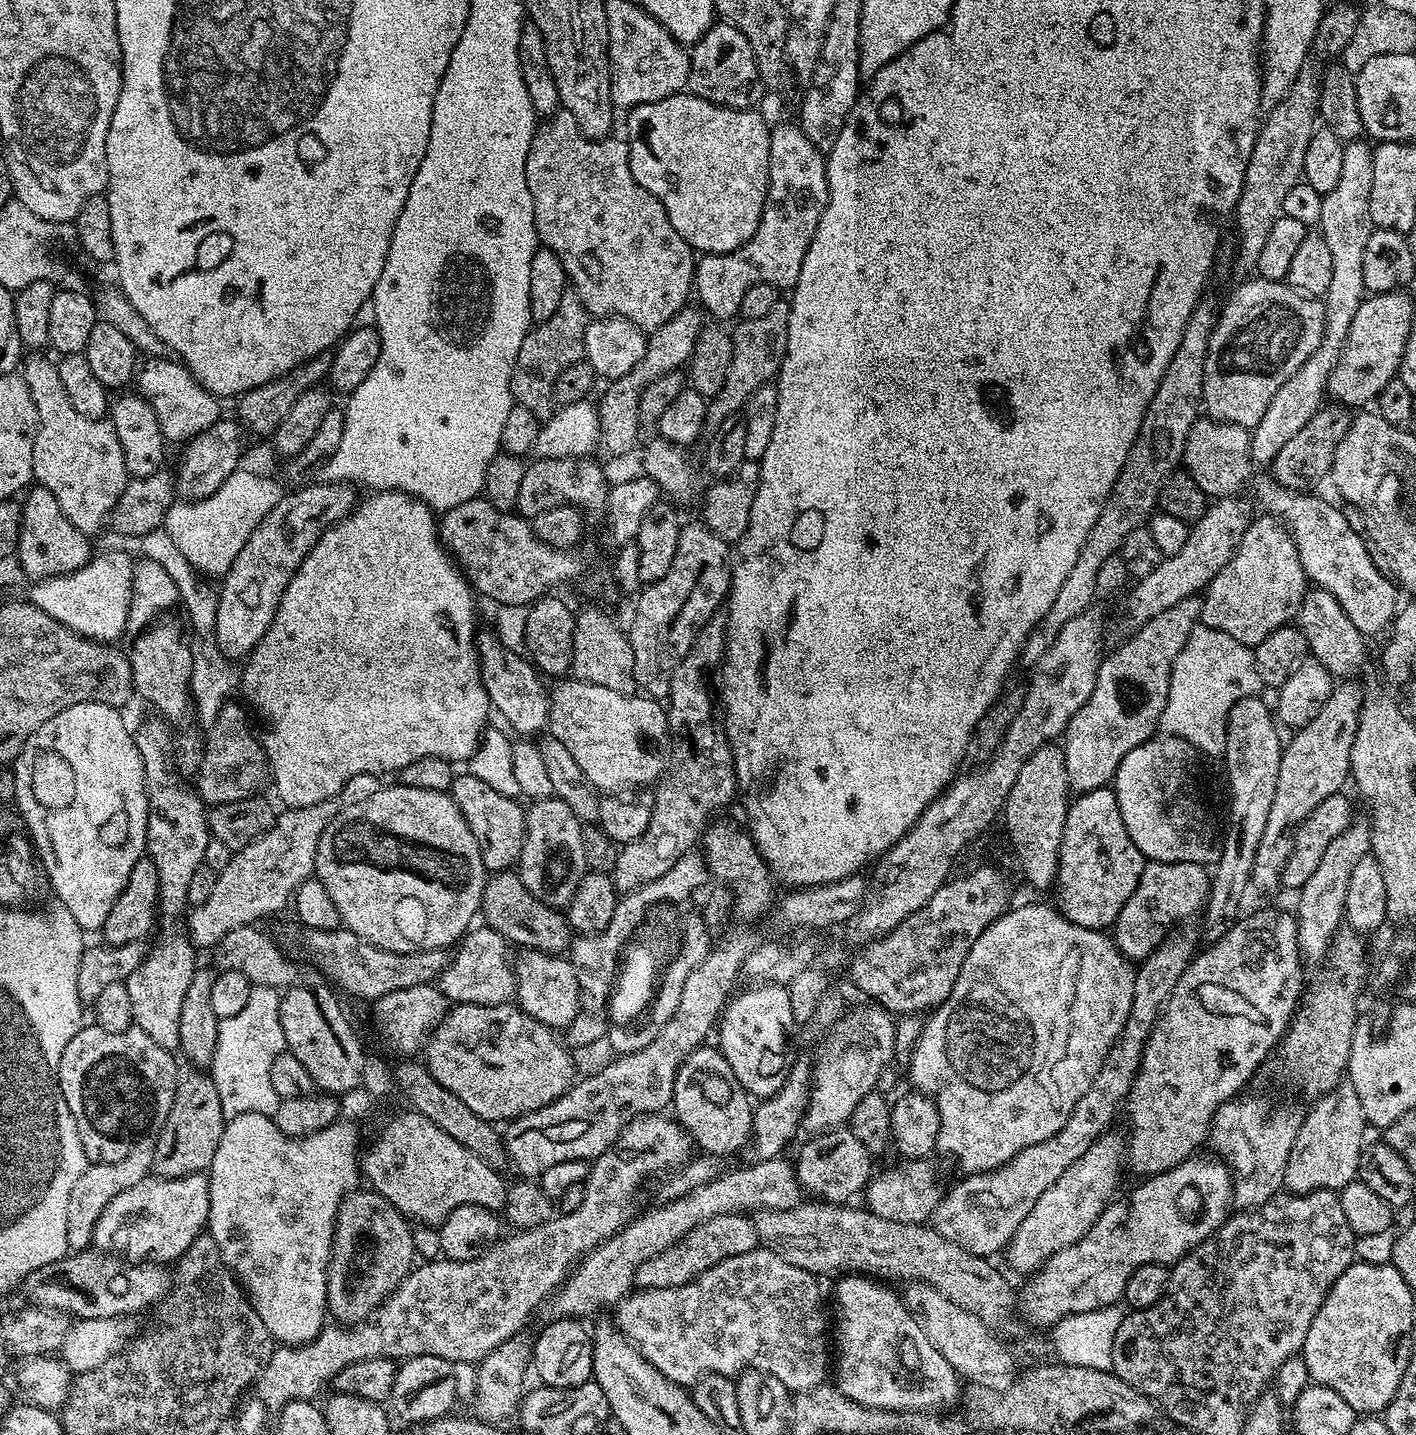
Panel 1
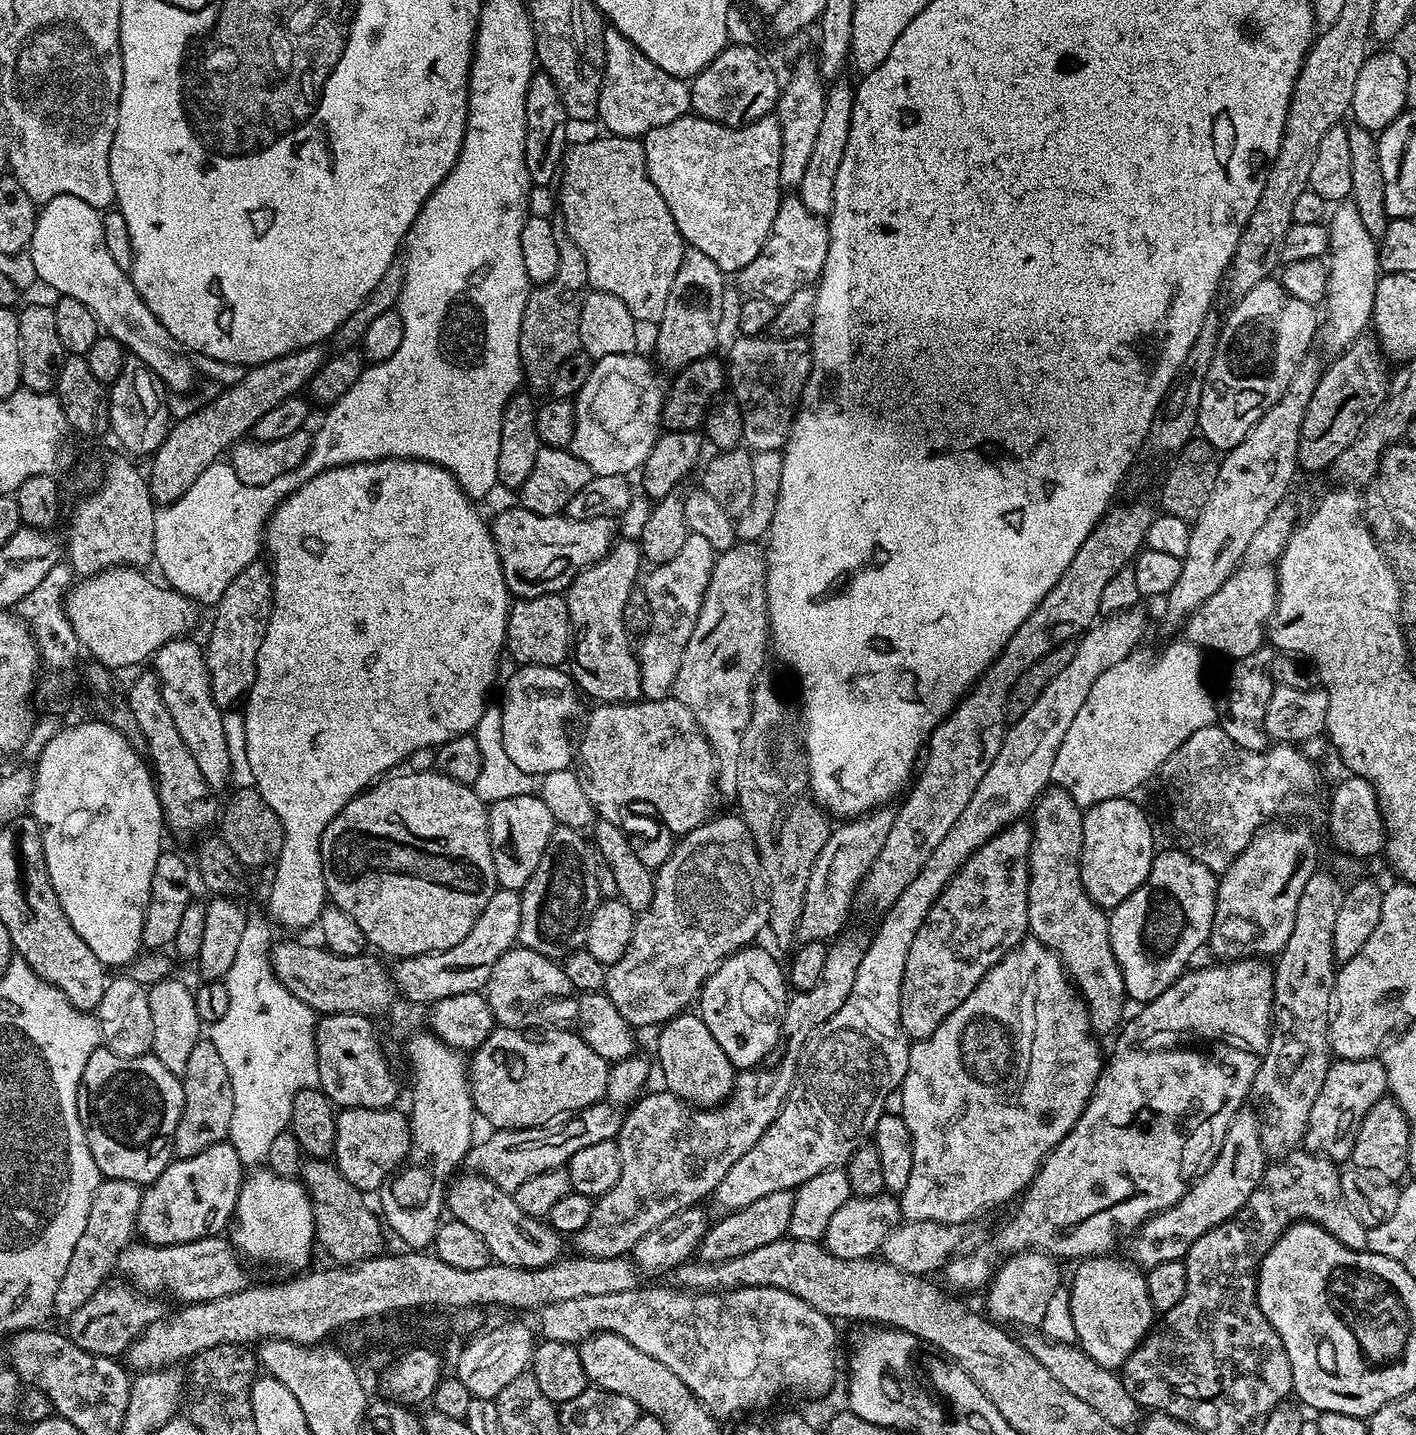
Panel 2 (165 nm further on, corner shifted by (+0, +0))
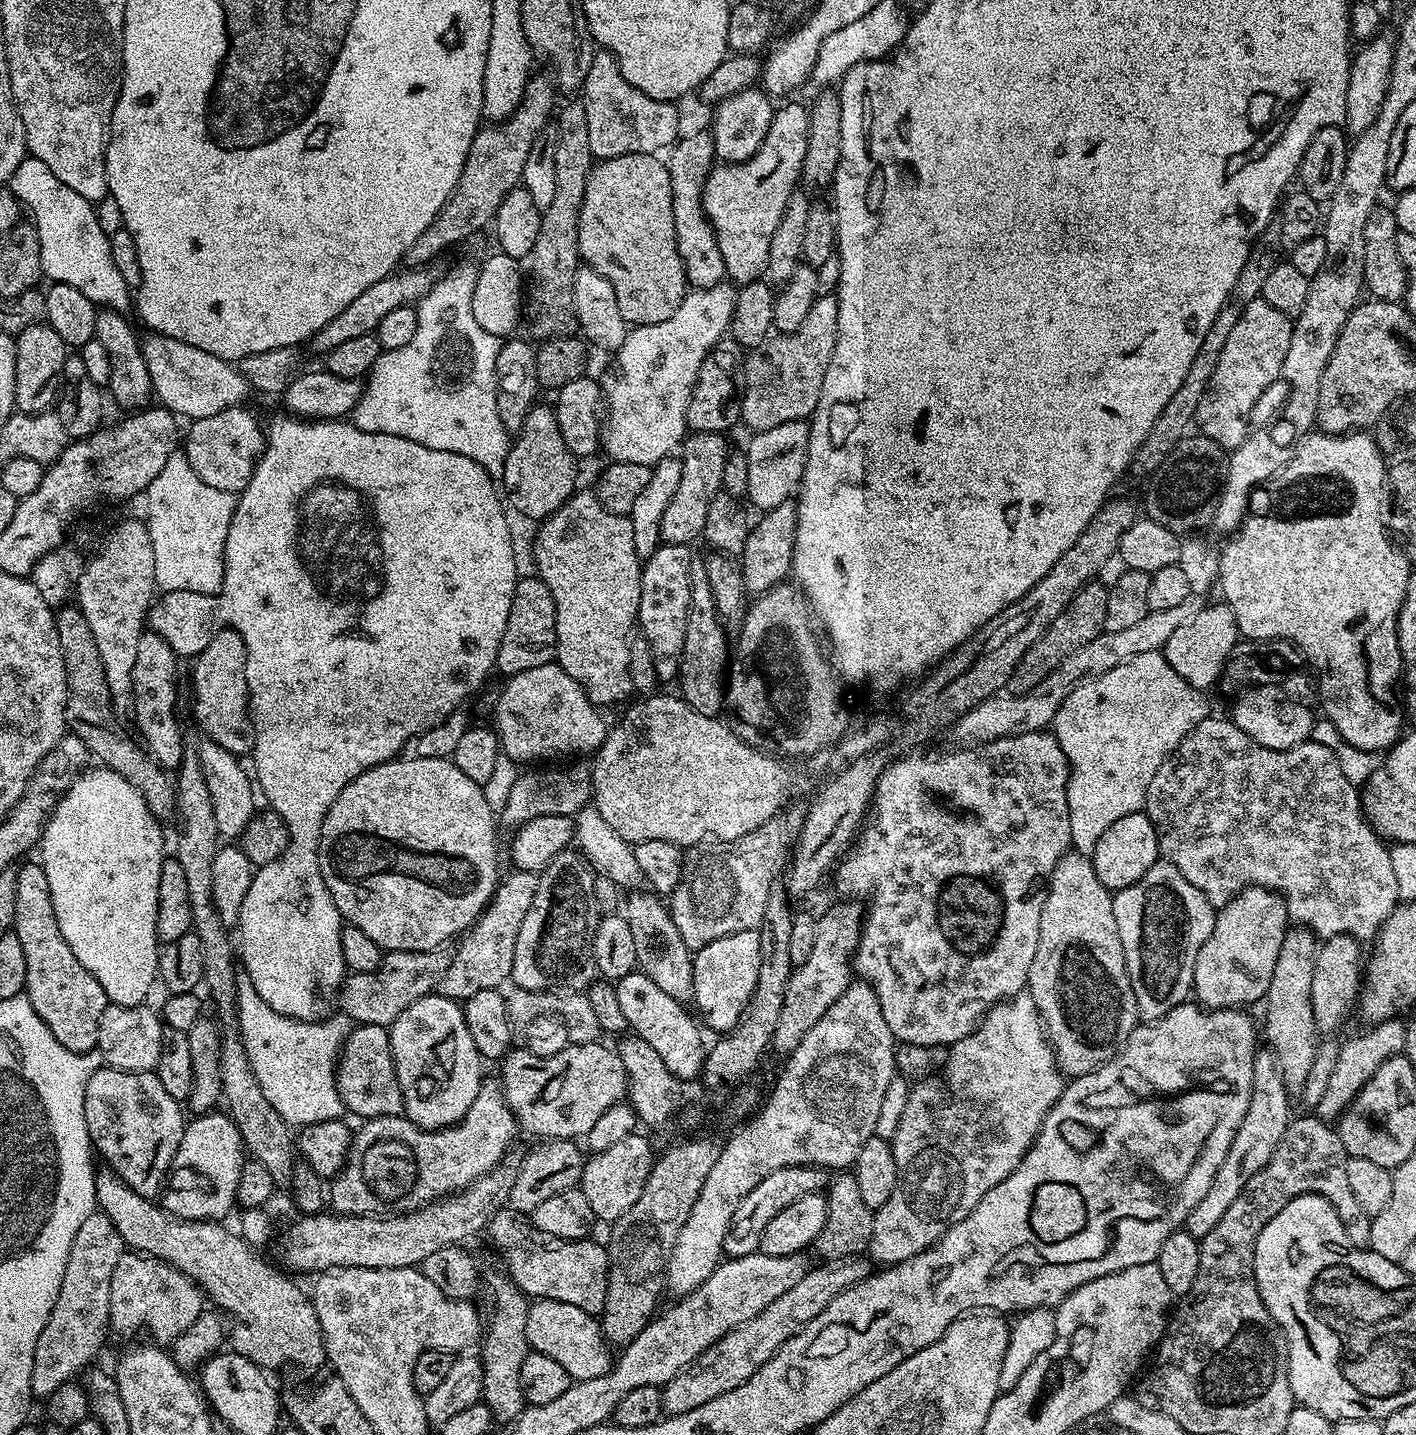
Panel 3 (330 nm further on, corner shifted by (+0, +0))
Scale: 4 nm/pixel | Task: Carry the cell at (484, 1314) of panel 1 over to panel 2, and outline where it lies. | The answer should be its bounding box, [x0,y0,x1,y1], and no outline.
[574,939,863,1258]

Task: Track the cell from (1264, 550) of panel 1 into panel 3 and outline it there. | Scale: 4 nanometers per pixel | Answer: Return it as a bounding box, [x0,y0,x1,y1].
[1163,602,1238,690]

